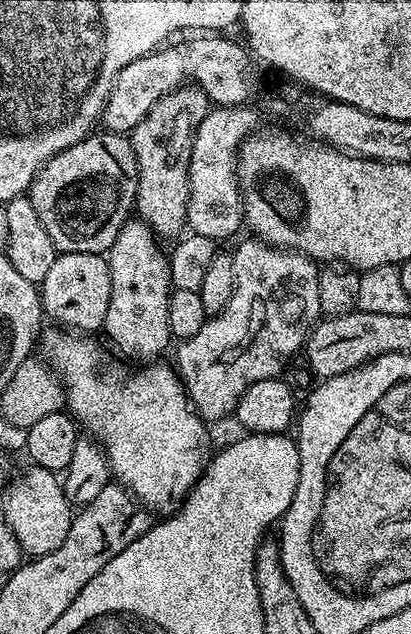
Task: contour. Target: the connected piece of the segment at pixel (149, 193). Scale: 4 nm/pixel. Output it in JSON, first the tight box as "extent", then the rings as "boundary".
{"extent":[128,84,212,240],"boundary":[[[187,84],[171,94],[165,94],[160,101],[144,116],[128,137],[136,152],[138,165],[138,201],[136,214],[141,221],[150,226],[150,230],[159,239],[174,240],[187,229],[188,200],[190,199],[190,153],[194,143],[194,133],[200,128],[204,116],[212,108],[210,97],[202,91],[201,86]]]}

